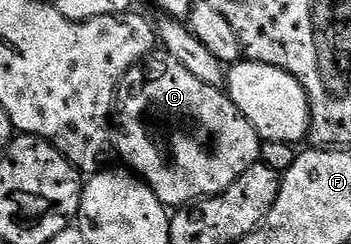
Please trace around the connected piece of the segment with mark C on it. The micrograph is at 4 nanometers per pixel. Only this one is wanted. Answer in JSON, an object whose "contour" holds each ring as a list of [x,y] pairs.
{"contour":[[[149,58],[143,64],[140,80],[133,85],[128,96],[123,96],[118,127],[124,130],[124,136],[121,139],[119,136],[118,151],[124,154],[125,161],[133,167],[129,168],[148,184],[165,207],[180,209],[229,191],[251,167],[256,166],[262,140],[221,88],[198,81],[198,77],[178,65],[176,59],[156,58]]]}

